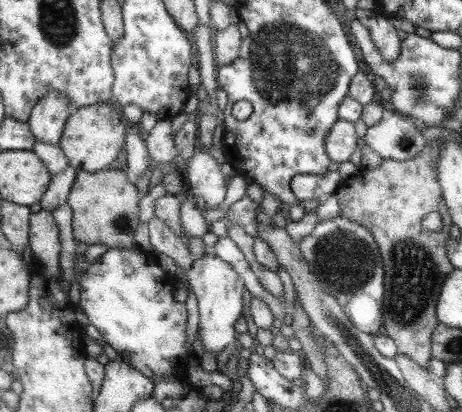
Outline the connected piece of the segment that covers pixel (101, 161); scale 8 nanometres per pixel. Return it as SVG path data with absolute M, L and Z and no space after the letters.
M110 102L80 107L72 111L63 128L59 145L67 155L69 164L75 169L89 173L108 169L108 164L116 160L122 150L124 138L127 138L126 124L122 122L120 112Z

